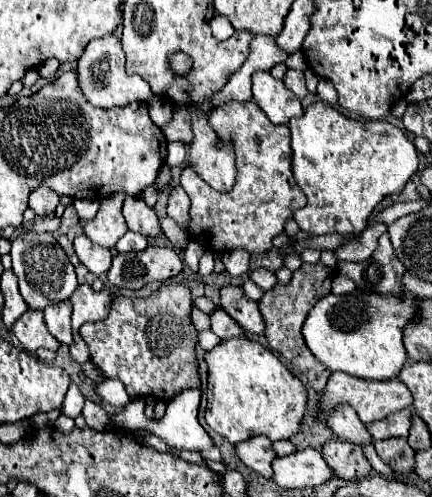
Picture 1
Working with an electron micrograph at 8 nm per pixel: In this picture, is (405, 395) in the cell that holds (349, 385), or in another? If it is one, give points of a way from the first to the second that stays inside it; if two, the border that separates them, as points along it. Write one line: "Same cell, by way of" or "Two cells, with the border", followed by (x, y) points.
Same cell, by way of (385, 403), (405, 398)

